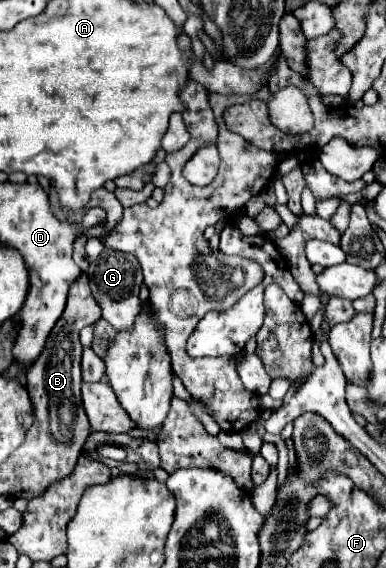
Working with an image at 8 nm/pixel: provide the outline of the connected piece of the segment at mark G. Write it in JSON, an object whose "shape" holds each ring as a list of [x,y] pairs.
{"shape":[[[103,250],[87,268],[89,284],[93,290],[95,300],[103,308],[103,318],[119,332],[129,330],[139,314],[141,300],[139,300],[139,288],[143,282],[141,266],[133,254],[117,252],[117,250]]]}

